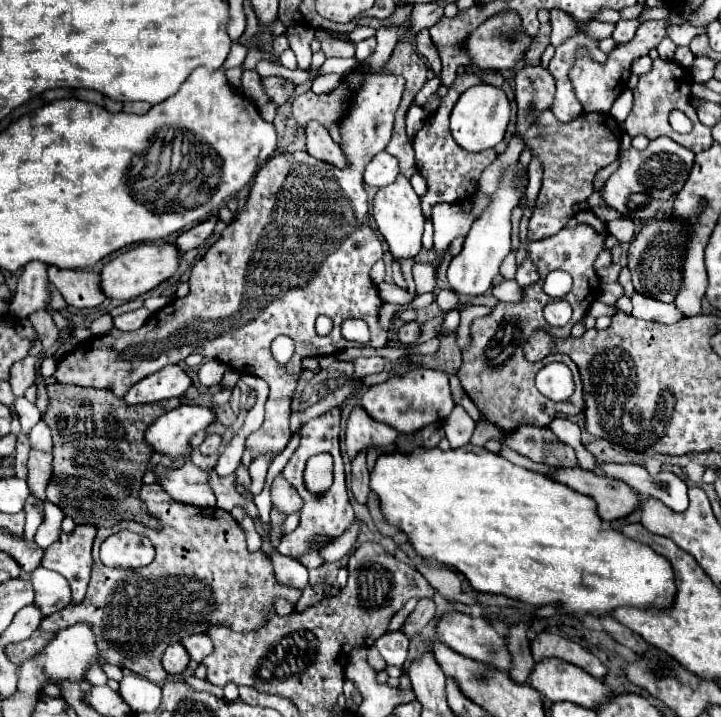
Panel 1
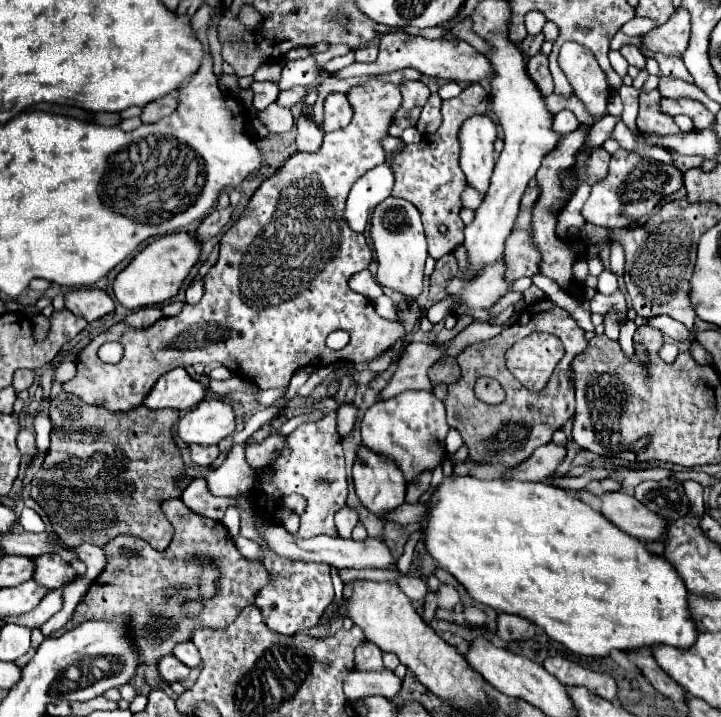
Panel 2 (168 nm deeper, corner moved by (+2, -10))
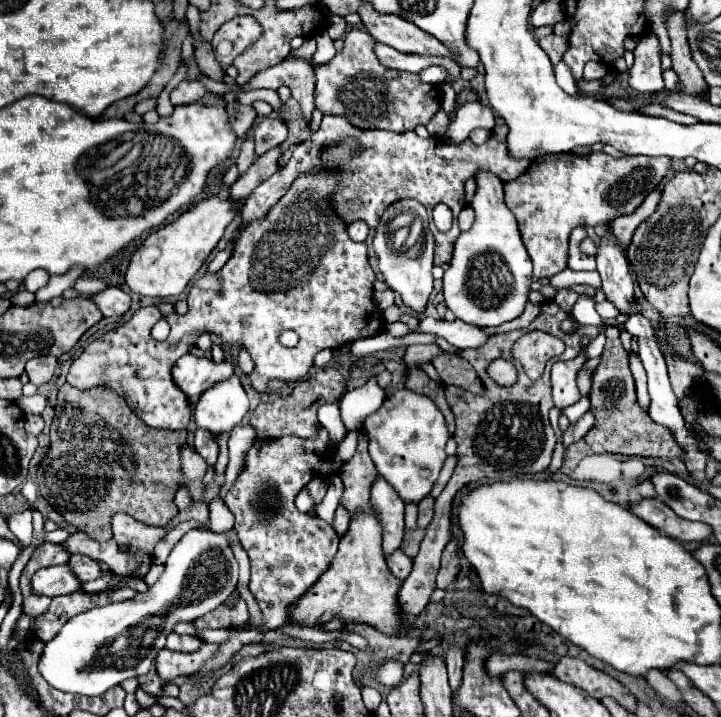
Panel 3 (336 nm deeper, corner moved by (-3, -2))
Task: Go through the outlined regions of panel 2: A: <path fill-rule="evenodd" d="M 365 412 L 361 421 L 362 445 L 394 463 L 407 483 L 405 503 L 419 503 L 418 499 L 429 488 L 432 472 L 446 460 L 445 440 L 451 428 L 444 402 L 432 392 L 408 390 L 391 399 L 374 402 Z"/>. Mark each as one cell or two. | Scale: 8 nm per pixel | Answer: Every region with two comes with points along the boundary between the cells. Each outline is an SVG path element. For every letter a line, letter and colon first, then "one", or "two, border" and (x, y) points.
A: two, border (431, 472), (425, 470), (418, 477), (417, 481), (407, 484)

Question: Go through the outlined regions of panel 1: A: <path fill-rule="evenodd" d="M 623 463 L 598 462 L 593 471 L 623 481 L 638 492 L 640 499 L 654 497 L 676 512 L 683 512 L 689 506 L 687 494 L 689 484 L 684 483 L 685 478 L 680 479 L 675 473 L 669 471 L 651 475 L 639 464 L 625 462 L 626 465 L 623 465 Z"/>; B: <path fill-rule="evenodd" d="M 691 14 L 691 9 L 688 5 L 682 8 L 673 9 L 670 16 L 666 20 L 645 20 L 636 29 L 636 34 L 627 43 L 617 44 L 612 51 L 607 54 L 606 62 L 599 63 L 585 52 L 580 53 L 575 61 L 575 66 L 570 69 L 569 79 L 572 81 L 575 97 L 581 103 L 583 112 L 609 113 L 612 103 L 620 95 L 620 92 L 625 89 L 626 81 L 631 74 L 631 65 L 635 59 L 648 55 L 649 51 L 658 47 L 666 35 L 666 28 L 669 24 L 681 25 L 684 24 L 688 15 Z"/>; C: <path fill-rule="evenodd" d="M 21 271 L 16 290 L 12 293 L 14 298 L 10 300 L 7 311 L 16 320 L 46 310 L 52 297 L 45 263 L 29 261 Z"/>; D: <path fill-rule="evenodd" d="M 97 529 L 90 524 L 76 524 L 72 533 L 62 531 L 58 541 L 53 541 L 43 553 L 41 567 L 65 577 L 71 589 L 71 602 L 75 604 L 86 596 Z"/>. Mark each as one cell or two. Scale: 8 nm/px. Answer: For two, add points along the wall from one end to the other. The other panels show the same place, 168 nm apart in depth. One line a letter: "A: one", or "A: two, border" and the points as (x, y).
A: one
B: one
C: one
D: one

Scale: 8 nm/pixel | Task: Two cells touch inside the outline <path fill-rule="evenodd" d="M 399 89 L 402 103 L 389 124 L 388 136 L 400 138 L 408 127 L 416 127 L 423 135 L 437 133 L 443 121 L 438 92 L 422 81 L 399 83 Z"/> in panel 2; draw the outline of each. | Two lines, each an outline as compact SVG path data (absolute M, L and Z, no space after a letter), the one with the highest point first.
M406 81L399 83L402 103L393 115L389 124L388 136L400 138L402 132L408 127L416 127L424 104L430 98L432 87L422 81Z
M432 90L430 98L424 104L421 111L420 118L416 124L416 129L423 135L430 135L438 132L440 124L443 121L441 113L442 99L440 99L438 92Z

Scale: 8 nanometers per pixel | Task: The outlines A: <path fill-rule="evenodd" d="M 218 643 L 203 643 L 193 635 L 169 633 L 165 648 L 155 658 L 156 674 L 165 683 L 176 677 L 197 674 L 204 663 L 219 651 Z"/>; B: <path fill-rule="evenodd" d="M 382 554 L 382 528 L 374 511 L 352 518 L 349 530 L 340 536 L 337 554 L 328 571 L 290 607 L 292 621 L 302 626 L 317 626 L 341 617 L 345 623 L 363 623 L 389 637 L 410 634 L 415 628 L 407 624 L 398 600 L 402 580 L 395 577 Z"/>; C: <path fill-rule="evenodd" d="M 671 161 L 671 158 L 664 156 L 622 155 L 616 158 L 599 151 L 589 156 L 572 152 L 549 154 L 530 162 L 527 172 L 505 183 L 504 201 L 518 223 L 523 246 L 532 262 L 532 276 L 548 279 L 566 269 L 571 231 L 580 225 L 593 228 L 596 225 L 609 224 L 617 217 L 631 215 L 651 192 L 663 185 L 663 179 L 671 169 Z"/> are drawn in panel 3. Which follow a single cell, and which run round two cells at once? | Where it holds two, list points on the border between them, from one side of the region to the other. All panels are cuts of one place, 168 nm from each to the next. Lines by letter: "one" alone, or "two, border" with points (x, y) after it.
A: two, border (203, 643), (193, 652), (165, 648)
B: one
C: one

